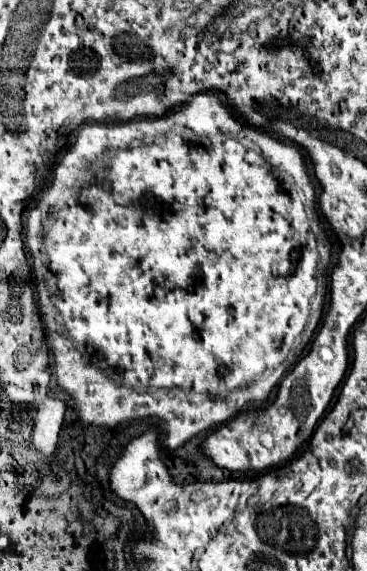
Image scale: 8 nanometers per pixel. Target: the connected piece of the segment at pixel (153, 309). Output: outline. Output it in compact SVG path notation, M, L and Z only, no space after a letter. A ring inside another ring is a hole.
M213 93L195 95L181 111L171 111L162 117L158 117L158 119L157 117L138 118L125 122L125 124L109 124L109 126L104 123L87 123L87 125L83 125L83 127L77 131L75 141L73 141L73 145L69 147L69 151L63 155L61 163L55 167L51 185L41 193L41 199L39 199L37 207L31 209L31 211L27 213L27 233L25 233L27 247L29 247L29 253L31 253L31 259L33 259L33 261L31 261L33 277L35 277L35 269L37 269L37 277L35 277L35 285L37 285L37 303L41 305L41 319L43 319L43 323L45 323L45 333L47 333L49 349L51 349L53 361L55 361L55 377L57 377L59 387L61 387L65 393L69 393L69 395L75 397L75 403L77 403L81 421L83 421L83 423L89 423L89 425L115 427L115 425L119 425L119 423L123 423L123 421L129 421L129 419L141 419L141 417L153 417L153 415L155 415L155 417L159 417L161 421L165 421L167 429L165 429L165 441L163 441L163 443L165 443L167 449L173 451L173 449L181 447L185 441L189 441L191 437L195 437L195 435L199 435L199 433L205 433L205 431L209 431L213 425L221 425L223 421L231 419L231 417L237 415L239 411L266 406L270 394L276 389L287 371L301 357L305 345L310 344L311 339L318 328L319 322L322 320L325 296L329 285L327 277L331 269L331 243L329 243L329 239L327 239L327 235L325 235L325 229L323 229L323 222L321 220L322 218L317 211L316 189L313 187L313 183L311 183L309 173L307 173L303 153L301 153L297 147L293 147L293 145L287 145L287 143L275 139L275 137L269 137L267 133L261 133L261 131L257 131L257 129L245 125L243 121L237 121L237 119L233 117L233 113L231 113L231 111L221 103L221 99L219 99L217 95L213 95ZM215 129L221 131L221 133L227 131L227 135L231 135L231 137L235 137L235 139L247 139L247 141L255 143L255 145L263 151L263 157L261 157L257 151L247 149L247 147L243 147L239 141L235 141L235 139L231 139L231 137L225 137L225 135L209 137L208 140L208 136L213 135ZM269 163L271 163L275 169L279 169L279 171L283 171L283 173L289 173L289 175L293 177L295 185L301 188L287 188L291 190L285 189L285 187L271 175L271 165L269 165Z

